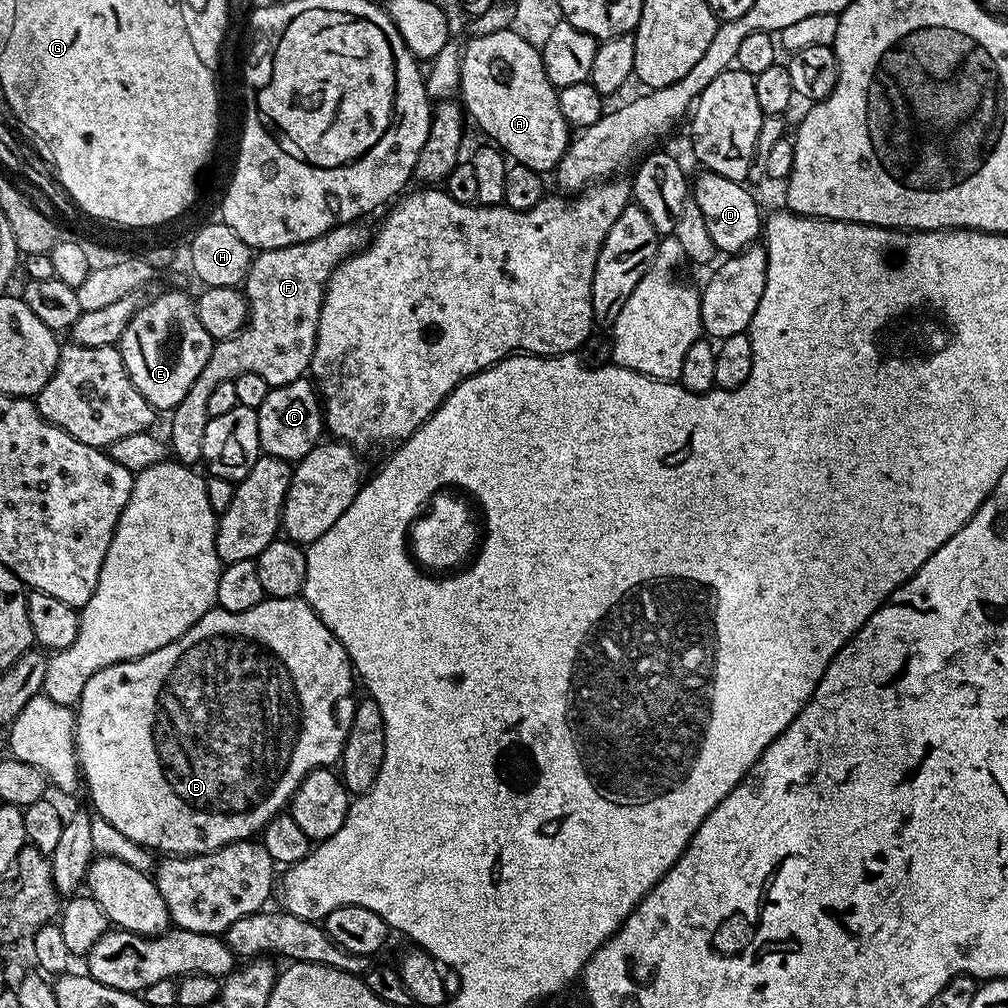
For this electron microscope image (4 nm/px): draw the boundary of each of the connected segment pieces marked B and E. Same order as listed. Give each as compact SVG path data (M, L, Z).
M291 596L290 598L265 598L262 602L258 602L258 606L250 606L250 610L242 610L241 612L228 612L225 608L219 606L213 607L213 609L213 612L212 609L205 611L204 617L198 622L194 622L194 626L190 626L190 630L186 630L186 634L182 634L182 638L178 638L174 642L162 646L162 650L154 650L137 660L118 662L117 664L106 666L102 670L98 670L98 674L94 674L86 682L86 686L80 695L80 703L75 705L74 708L74 719L76 721L76 759L80 765L83 787L86 789L86 792L88 788L88 796L92 799L93 806L96 807L95 815L99 819L105 820L106 823L112 824L114 830L126 834L126 838L130 838L135 844L140 844L143 848L149 850L155 850L157 853L160 851L160 854L195 856L201 852L213 852L239 840L253 839L257 834L263 833L264 827L275 816L281 815L291 805L293 794L298 790L300 783L312 771L316 768L327 768L335 765L339 761L342 750L344 749L344 743L346 742L346 734L350 734L350 722L354 722L354 710L358 703L358 696L352 693L352 680L354 684L352 659L346 654L342 642L338 642L338 638L334 638L334 634L328 629L326 622L322 622L322 618L318 618L316 611L305 600L300 596Z
M179 290L179 292L164 292L161 296L149 299L132 316L132 321L126 326L119 342L119 350L122 354L122 362L126 362L128 376L138 386L142 398L150 402L152 407L157 410L171 410L186 398L186 390L194 386L194 378L202 374L202 366L212 353L213 340L210 334L206 334L206 329L202 327L202 322L198 322L198 310L196 302L188 292Z

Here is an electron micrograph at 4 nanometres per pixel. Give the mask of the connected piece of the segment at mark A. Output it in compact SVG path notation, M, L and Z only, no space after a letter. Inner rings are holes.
M510 27L496 33L473 35L469 40L469 44L463 45L458 96L471 123L473 120L492 139L489 141L499 145L515 163L530 166L530 170L541 174L551 173L556 163L566 154L570 143L570 129L566 118L562 118L562 110L556 97L558 89L546 74L540 49L520 38Z

